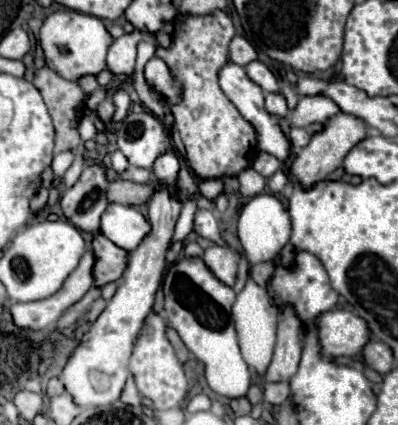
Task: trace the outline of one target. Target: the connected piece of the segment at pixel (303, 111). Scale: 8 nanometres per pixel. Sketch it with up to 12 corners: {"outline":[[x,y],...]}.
{"outline":[[322,93],[300,97],[292,125],[324,123],[340,107]]}

